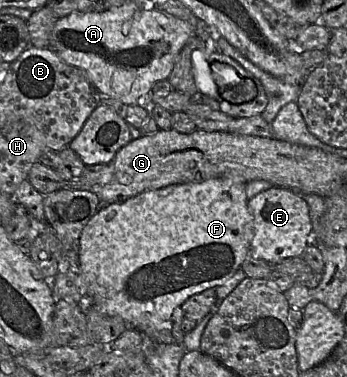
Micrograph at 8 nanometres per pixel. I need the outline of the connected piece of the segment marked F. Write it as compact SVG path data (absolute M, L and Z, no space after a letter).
M215 177L145 191L123 202L108 204L101 208L86 224L79 238L78 276L80 277L81 295L79 307L82 312L85 314L88 311L96 310L109 316L119 316L128 324L128 328L134 328L142 333L143 351L150 345L154 346L155 344L142 332L142 324L170 322L175 309L181 307L189 297L225 284L241 268L246 254L250 252L250 243L254 236L253 216L248 208L245 186L246 183L232 178Z

